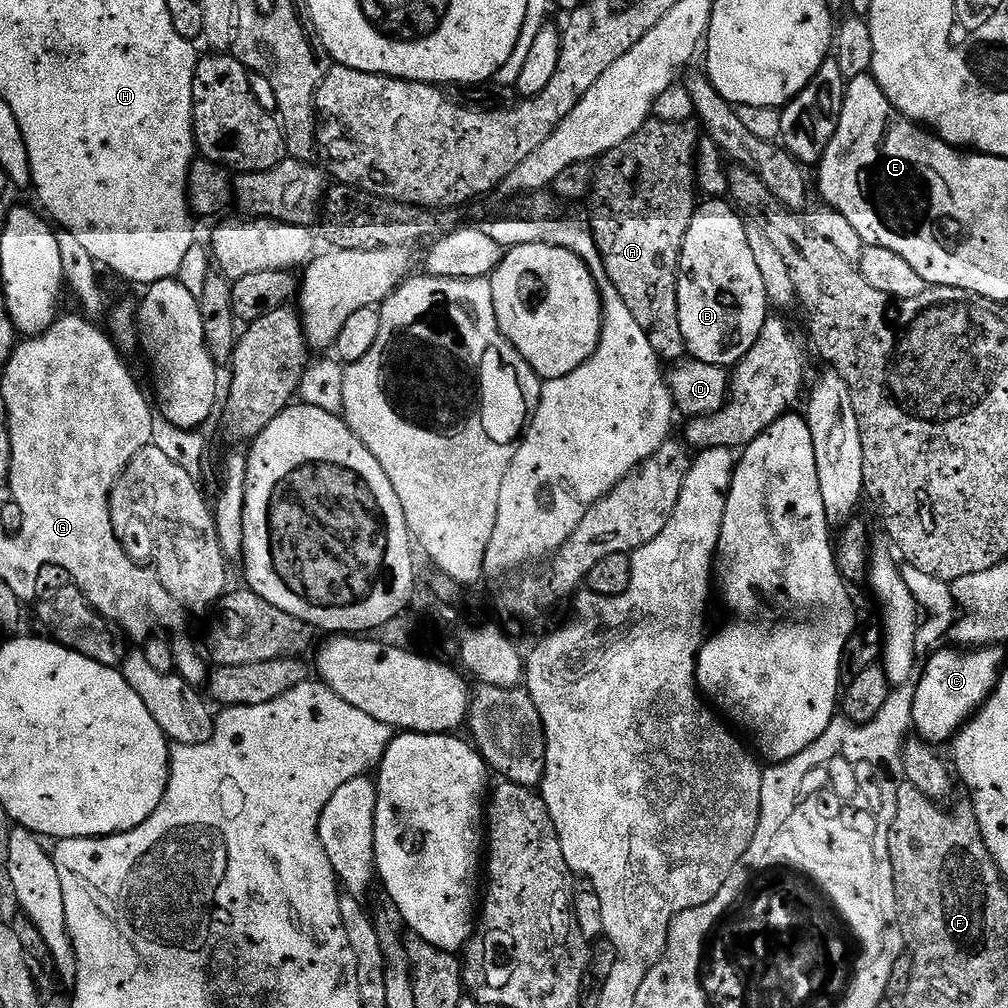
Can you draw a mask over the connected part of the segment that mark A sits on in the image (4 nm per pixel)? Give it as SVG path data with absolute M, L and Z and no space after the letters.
M650 118L635 134L626 138L626 142L599 157L590 193L590 231L606 266L606 274L610 282L614 282L618 294L622 294L622 302L630 306L630 314L634 314L638 326L642 326L642 334L650 338L650 346L654 346L657 356L664 362L679 362L686 356L682 322L678 318L676 277L680 274L680 255L686 242L686 230L690 230L690 222L698 207L696 163L702 136L698 128L696 133L695 127L697 125L692 122L679 124Z

